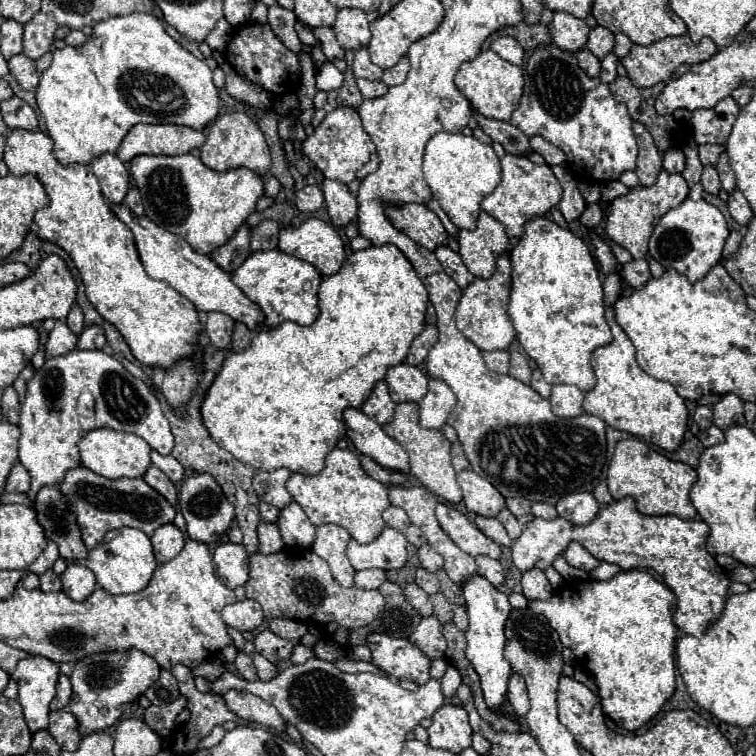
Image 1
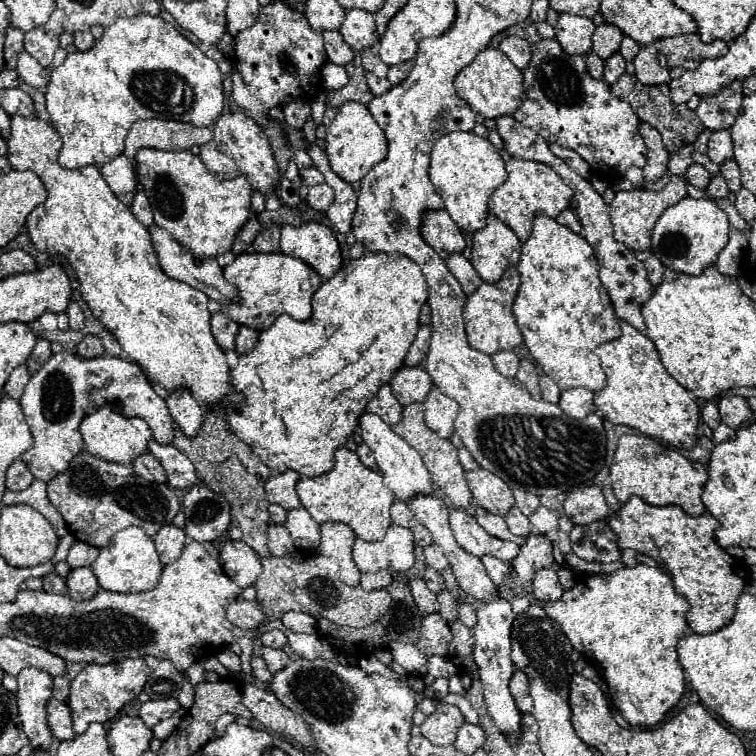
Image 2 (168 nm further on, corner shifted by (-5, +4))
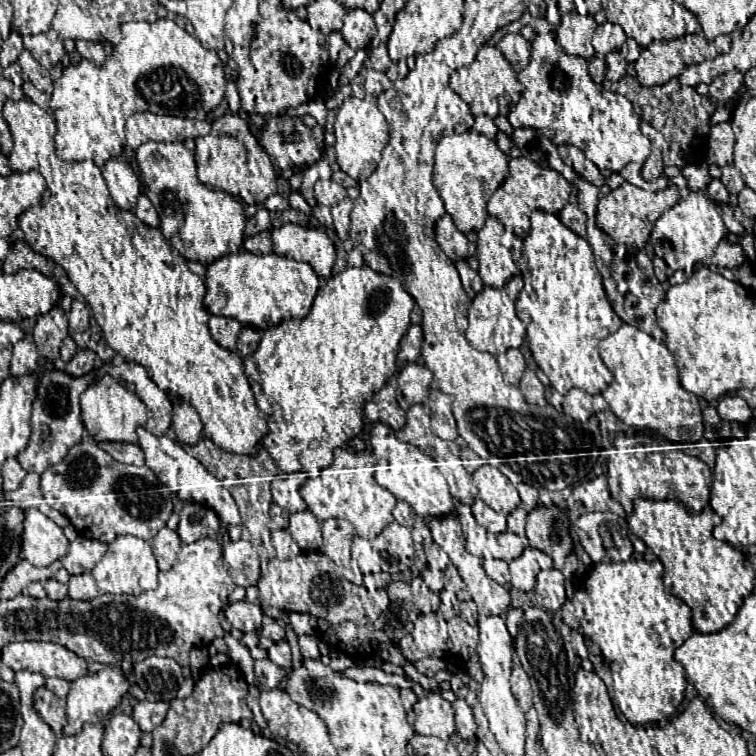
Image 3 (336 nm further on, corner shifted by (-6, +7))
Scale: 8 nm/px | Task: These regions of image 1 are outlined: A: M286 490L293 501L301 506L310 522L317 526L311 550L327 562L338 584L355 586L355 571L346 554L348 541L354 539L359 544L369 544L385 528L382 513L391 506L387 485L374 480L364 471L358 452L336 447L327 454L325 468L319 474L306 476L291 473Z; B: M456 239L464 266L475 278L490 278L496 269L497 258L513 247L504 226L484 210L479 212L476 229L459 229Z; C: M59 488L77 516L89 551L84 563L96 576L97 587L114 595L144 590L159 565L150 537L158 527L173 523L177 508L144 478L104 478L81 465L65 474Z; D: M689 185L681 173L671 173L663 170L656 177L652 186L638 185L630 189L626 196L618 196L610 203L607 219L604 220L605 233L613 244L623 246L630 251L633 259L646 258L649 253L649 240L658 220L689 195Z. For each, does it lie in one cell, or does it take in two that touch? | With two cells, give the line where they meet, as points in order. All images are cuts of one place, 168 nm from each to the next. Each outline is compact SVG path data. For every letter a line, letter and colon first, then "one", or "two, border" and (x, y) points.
A: two, border (317, 527), (321, 523), (337, 523), (349, 533), (351, 538)
B: one
C: two, border (149, 537), (141, 529), (135, 527), (112, 528), (89, 551)
D: one

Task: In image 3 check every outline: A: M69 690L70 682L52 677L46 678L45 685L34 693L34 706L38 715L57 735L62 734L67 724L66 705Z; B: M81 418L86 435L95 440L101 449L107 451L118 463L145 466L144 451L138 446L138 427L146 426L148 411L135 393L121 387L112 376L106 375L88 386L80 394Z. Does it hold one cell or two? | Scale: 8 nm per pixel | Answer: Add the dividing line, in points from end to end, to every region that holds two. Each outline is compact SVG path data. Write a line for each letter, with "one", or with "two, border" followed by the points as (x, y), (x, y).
A: two, border (43, 686), (57, 696), (66, 698)
B: two, border (97, 444), (106, 440), (137, 444)

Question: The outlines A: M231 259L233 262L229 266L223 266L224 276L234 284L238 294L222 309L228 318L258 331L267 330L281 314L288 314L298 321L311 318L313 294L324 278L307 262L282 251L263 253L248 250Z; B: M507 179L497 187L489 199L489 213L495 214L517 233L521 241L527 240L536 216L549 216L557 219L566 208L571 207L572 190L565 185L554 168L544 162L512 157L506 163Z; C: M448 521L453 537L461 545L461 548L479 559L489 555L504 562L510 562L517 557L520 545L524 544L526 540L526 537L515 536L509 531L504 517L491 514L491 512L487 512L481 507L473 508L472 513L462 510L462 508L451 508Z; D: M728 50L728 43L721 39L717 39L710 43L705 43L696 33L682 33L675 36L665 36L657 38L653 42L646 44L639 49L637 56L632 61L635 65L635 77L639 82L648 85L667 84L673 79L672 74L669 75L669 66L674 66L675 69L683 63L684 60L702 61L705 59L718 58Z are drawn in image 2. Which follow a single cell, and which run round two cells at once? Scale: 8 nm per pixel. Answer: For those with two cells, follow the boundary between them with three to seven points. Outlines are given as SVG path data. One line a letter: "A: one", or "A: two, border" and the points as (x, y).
A: one
B: one
C: two, border (472, 512), (474, 519), (486, 531), (497, 537), (514, 541), (519, 545)
D: one

